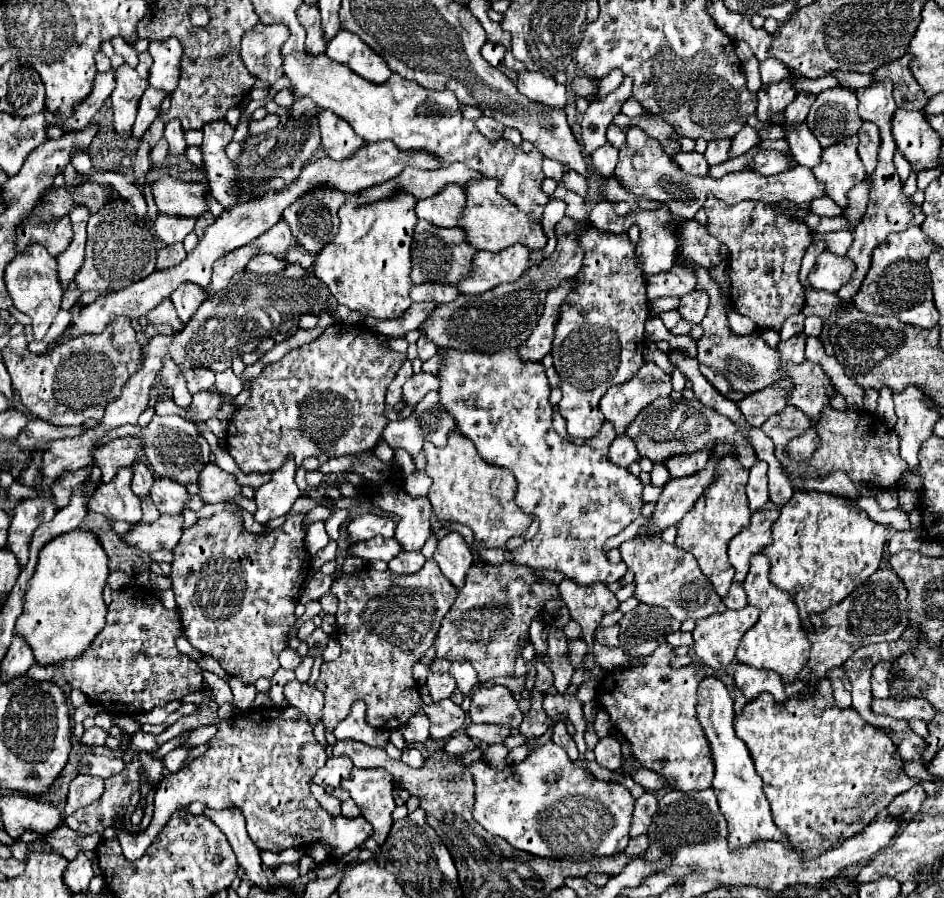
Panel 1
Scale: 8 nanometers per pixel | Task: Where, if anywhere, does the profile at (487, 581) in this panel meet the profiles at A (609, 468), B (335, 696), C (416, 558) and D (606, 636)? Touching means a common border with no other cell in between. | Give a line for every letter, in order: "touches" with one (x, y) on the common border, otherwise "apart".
A: touches (523, 565)
B: touches (444, 616)
C: apart
D: apart

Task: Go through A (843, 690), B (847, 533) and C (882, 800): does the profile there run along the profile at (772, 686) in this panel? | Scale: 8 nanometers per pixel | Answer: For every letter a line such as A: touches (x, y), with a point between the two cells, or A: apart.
A: apart
B: apart
C: touches (774, 698)

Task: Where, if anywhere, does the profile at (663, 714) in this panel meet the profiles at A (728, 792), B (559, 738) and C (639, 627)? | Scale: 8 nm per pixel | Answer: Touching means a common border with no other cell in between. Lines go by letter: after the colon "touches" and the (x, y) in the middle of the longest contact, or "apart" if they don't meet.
A: touches (703, 731)
B: apart
C: touches (653, 651)

